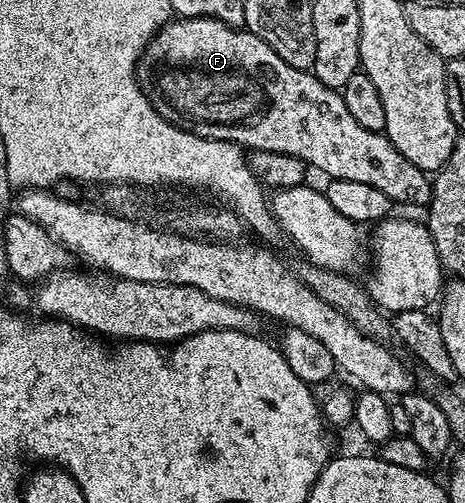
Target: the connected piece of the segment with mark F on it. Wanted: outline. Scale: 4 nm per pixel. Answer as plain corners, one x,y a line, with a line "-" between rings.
213,18
170,20
152,37
136,62
136,82
144,89
150,104
166,121
179,130
210,140
236,142
248,150
265,150
271,154
289,154
300,158
313,171
321,170
329,179
358,180
371,184
390,196
393,203
409,202
427,207
432,200
429,175
410,164
383,132
370,132
354,121
339,90
326,88
322,80
307,71
294,68
247,28
227,26

